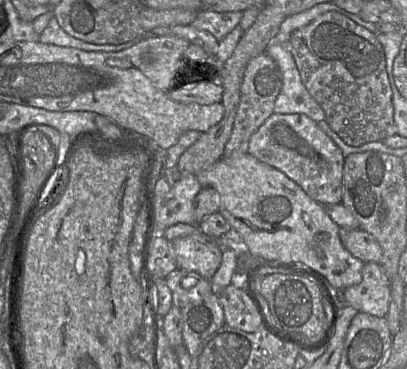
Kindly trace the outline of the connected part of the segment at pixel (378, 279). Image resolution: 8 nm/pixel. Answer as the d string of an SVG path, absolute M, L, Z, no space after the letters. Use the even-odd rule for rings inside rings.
M365 263L361 282L344 290L345 303L358 312L386 317L390 304L390 283L379 263Z

